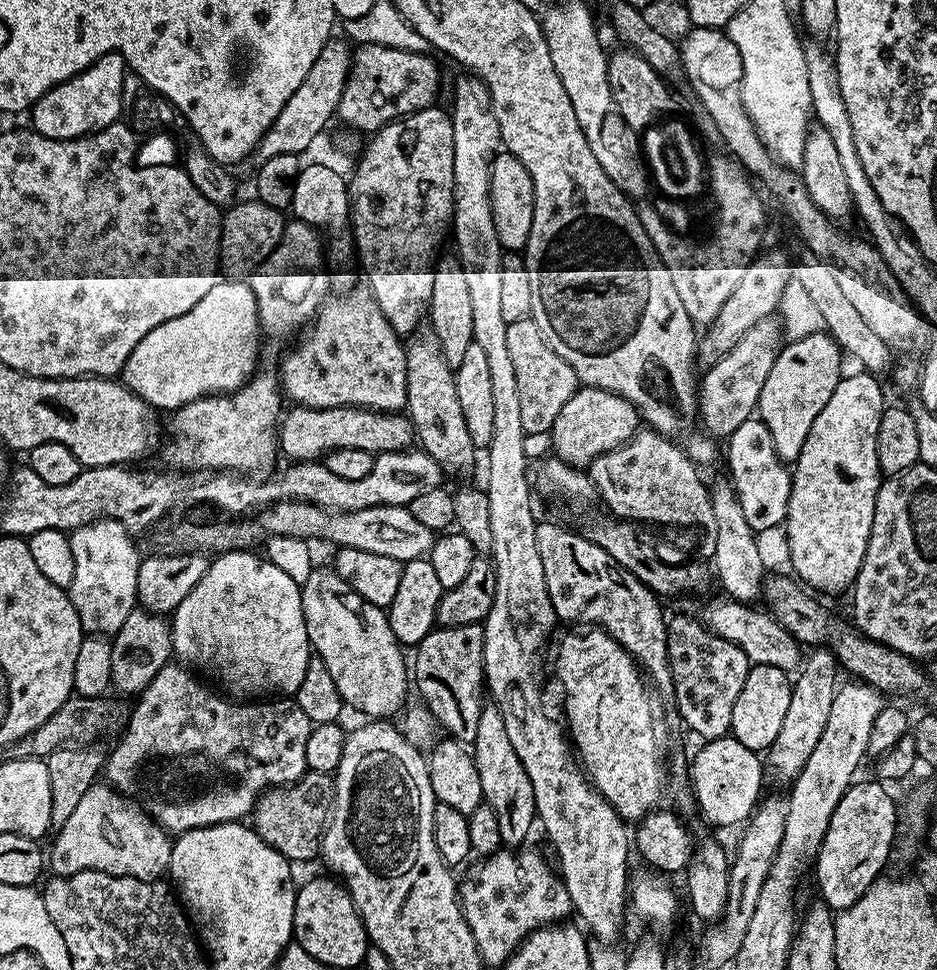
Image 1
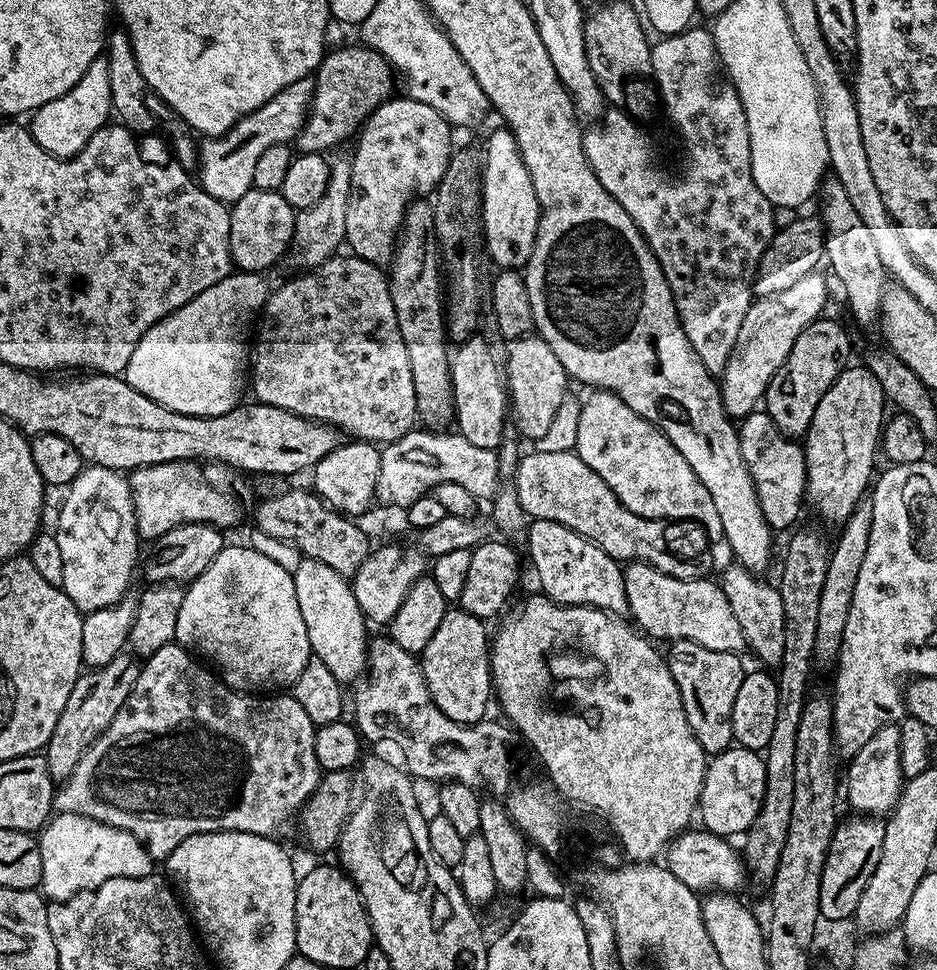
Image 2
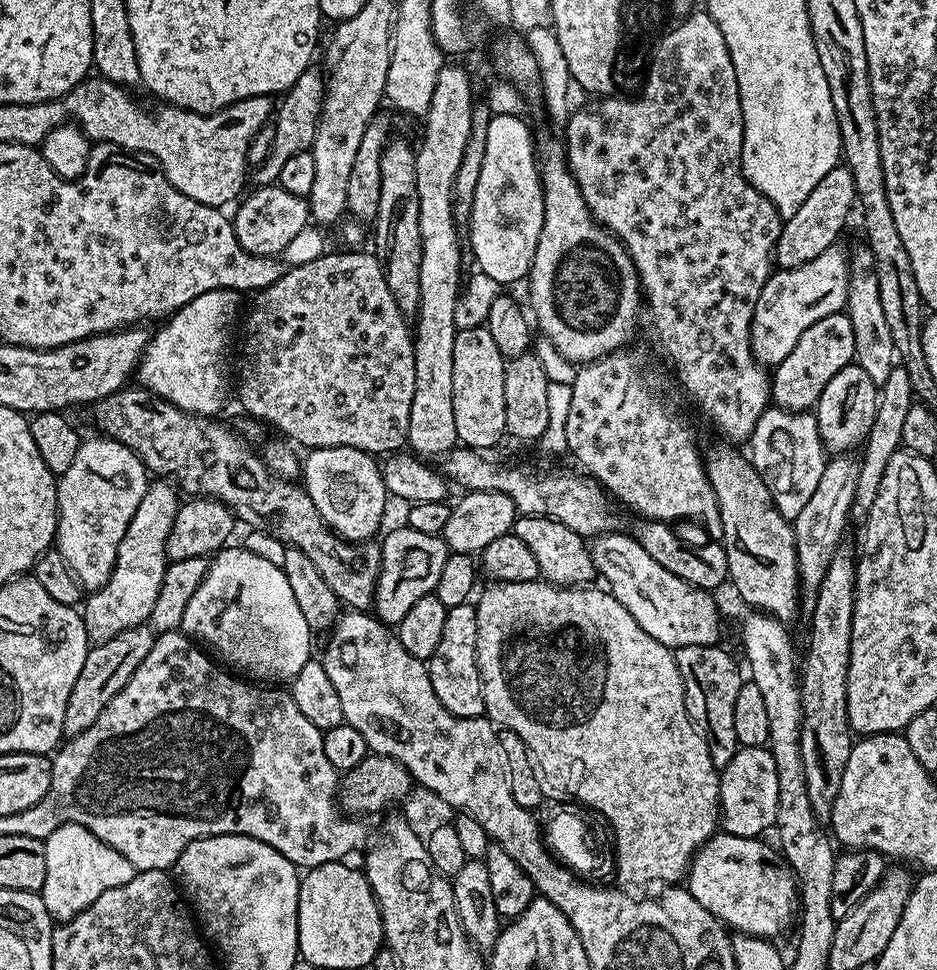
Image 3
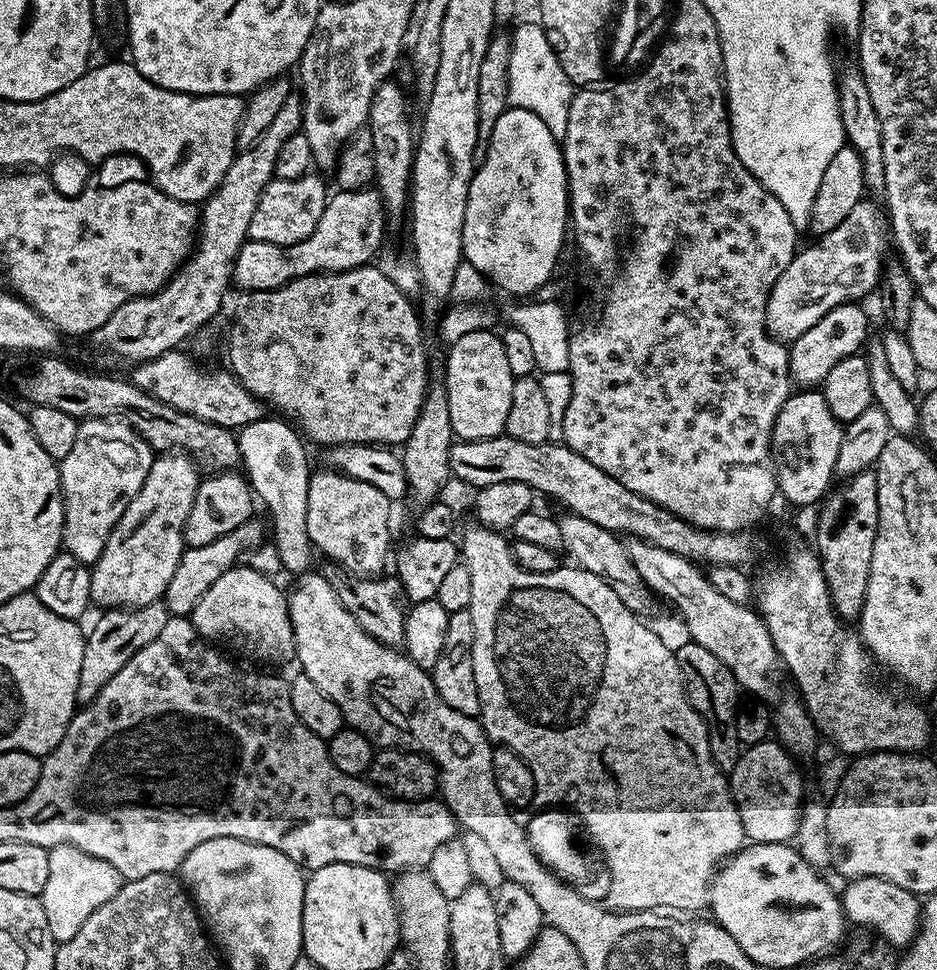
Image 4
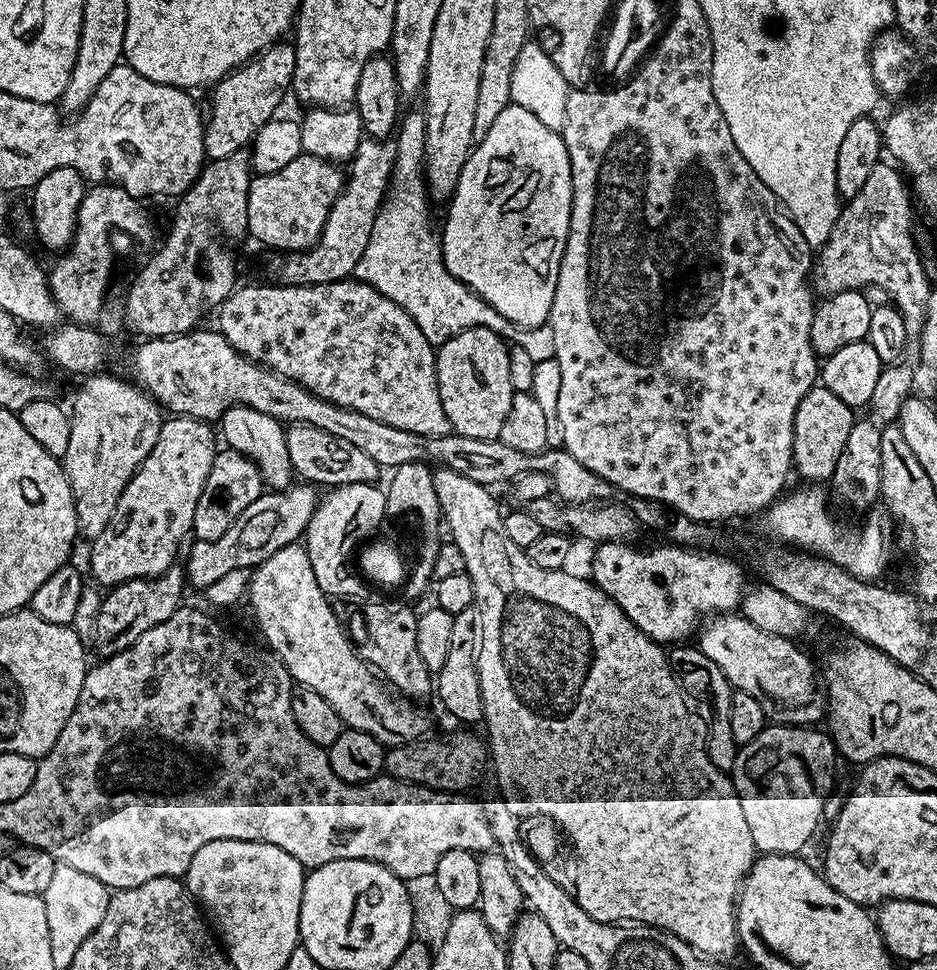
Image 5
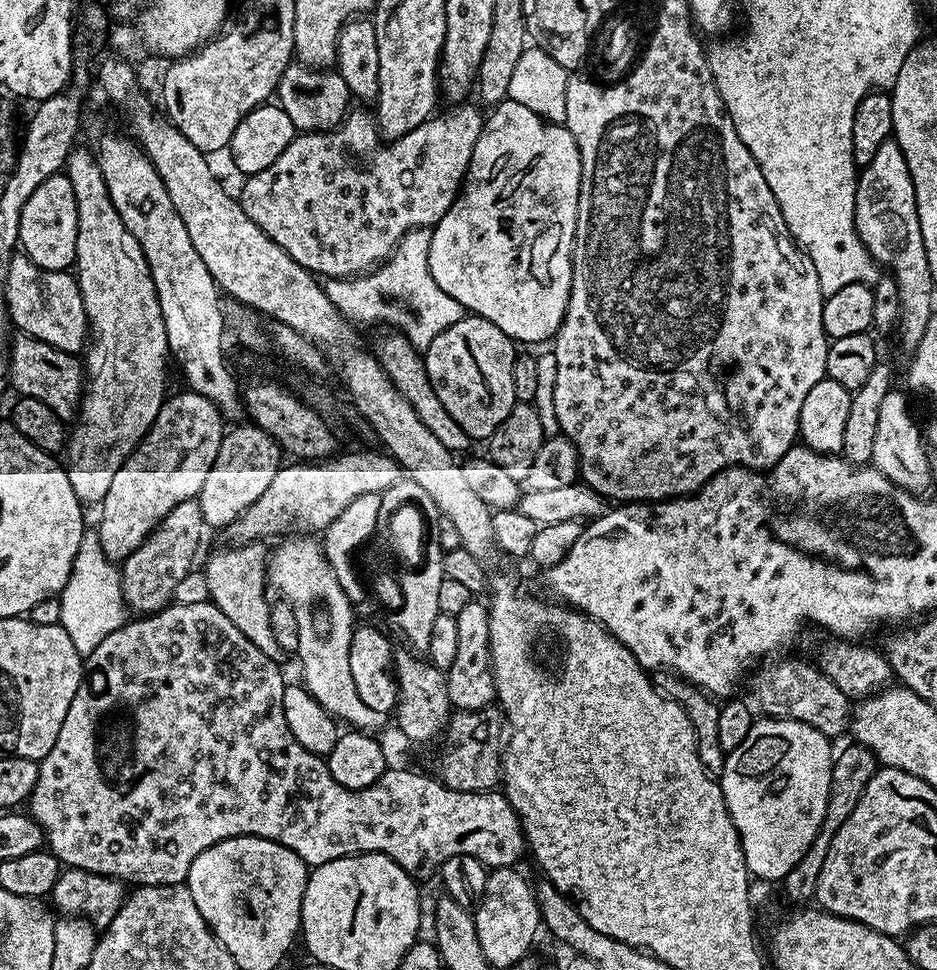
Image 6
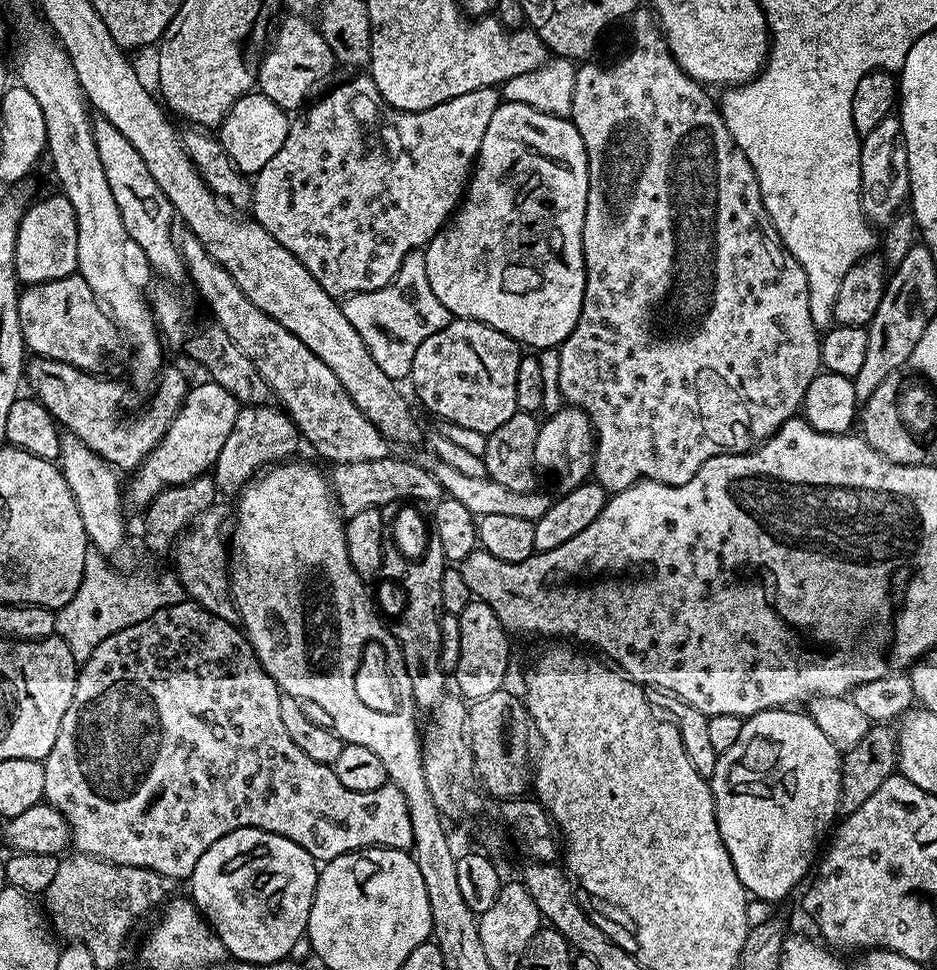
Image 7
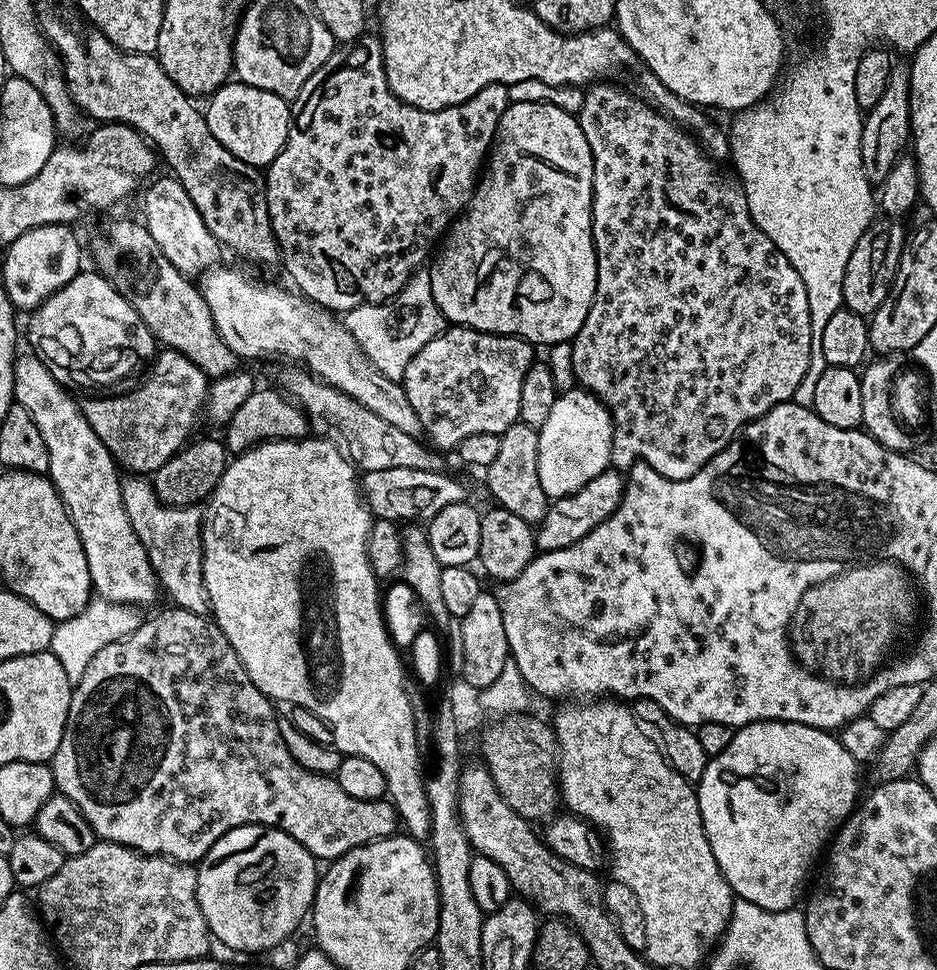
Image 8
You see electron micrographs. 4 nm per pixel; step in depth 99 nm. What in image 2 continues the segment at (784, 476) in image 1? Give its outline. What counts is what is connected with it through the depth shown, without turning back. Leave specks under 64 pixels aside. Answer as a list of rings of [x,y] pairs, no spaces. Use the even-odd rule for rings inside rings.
[[[764,410],[749,412],[739,421],[738,431],[742,458],[750,470],[750,478],[758,494],[758,506],[762,506],[766,522],[774,530],[791,529],[800,516],[800,507],[806,504],[808,479],[803,447],[795,439],[780,432]]]

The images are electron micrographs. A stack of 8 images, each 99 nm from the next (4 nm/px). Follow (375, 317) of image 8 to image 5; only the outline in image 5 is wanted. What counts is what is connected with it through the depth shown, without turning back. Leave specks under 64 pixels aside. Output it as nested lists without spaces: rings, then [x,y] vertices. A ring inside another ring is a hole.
[[[416,110],[412,117],[403,121],[398,135],[395,137],[396,165],[392,171],[390,187],[385,195],[384,203],[380,211],[376,213],[374,230],[370,230],[370,242],[366,242],[366,251],[362,258],[358,258],[358,266],[354,273],[355,279],[364,284],[374,286],[390,302],[398,302],[414,322],[418,322],[418,330],[426,334],[426,338],[433,346],[444,344],[450,338],[454,338],[460,332],[471,328],[489,328],[494,330],[505,341],[515,342],[519,348],[526,350],[534,361],[548,361],[556,357],[554,332],[551,325],[540,325],[536,328],[519,328],[514,322],[510,322],[494,310],[483,300],[472,288],[467,288],[450,270],[444,265],[444,254],[442,251],[442,240],[439,235],[432,233],[432,212],[428,209],[430,197],[426,191],[426,173],[424,170],[424,151],[426,150],[426,126],[424,125],[423,111]]]

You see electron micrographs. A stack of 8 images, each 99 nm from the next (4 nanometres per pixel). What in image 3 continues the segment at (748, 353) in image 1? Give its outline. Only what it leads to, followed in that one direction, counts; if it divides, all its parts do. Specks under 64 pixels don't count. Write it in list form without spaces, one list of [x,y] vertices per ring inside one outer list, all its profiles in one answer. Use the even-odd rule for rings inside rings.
[[[833,246],[822,250],[822,254],[818,254],[818,258],[814,258],[811,262],[793,268],[780,268],[768,277],[766,286],[762,286],[762,294],[758,294],[758,302],[754,306],[750,322],[750,346],[759,364],[765,366],[780,364],[782,358],[786,358],[786,354],[790,354],[790,350],[798,346],[798,338],[802,338],[802,334],[810,330],[814,322],[826,318],[831,312],[841,311],[842,301],[848,295],[848,257],[847,251],[843,252],[840,246]]]

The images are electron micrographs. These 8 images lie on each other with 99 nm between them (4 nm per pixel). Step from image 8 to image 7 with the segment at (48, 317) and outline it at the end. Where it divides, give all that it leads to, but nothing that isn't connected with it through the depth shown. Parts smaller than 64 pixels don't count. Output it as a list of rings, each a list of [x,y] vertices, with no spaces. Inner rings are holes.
[[[73,274],[45,284],[29,284],[20,292],[18,306],[25,349],[36,356],[66,362],[93,374],[122,348],[122,333],[103,304],[90,290],[86,278]]]

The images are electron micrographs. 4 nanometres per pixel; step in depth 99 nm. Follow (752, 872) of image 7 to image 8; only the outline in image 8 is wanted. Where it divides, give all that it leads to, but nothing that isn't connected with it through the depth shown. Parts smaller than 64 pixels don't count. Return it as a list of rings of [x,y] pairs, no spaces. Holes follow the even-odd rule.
[[[758,720],[754,724],[737,727],[733,731],[730,746],[726,746],[726,750],[722,750],[722,754],[709,759],[706,770],[696,788],[696,797],[706,830],[706,838],[710,842],[710,850],[714,854],[726,882],[732,887],[733,893],[739,899],[754,902],[754,906],[762,906],[762,910],[770,910],[771,912],[785,912],[786,909],[797,903],[796,899],[799,898],[800,891],[802,891],[801,896],[805,891],[804,879],[807,878],[812,863],[819,856],[821,859],[826,845],[833,839],[834,833],[840,825],[851,816],[852,809],[858,803],[858,797],[861,795],[860,772],[856,768],[859,768],[858,762],[854,758],[850,758],[846,746],[842,746],[840,739],[833,735],[831,731],[822,728],[811,728],[805,724],[795,724],[789,720]]]

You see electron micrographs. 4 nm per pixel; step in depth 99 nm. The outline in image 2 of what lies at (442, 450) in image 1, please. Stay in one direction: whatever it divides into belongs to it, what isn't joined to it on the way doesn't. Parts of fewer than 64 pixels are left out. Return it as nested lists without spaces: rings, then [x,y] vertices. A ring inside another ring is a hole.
[[[409,203],[404,222],[398,233],[396,250],[390,261],[388,289],[394,302],[394,314],[398,318],[398,330],[402,330],[402,342],[406,342],[406,355],[410,358],[410,370],[414,374],[416,414],[429,429],[444,430],[453,423],[452,369],[450,346],[446,341],[444,303],[442,301],[442,261],[432,230],[432,205]]]

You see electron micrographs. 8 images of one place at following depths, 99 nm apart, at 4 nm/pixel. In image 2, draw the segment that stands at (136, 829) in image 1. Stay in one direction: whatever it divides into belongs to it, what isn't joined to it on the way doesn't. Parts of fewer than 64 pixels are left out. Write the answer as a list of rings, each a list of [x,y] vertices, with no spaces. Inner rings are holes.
[[[56,812],[39,829],[42,854],[40,888],[49,901],[59,902],[74,898],[74,894],[102,886],[110,878],[142,878],[154,872],[154,861],[145,848],[126,830],[74,814]]]

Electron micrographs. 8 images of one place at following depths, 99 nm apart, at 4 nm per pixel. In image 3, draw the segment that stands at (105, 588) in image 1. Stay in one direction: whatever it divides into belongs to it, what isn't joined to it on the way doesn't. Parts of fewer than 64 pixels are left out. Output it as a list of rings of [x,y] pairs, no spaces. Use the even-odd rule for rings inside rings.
[[[115,438],[85,439],[78,446],[74,463],[57,479],[56,538],[54,546],[88,592],[108,582],[117,546],[150,485],[144,463]]]

